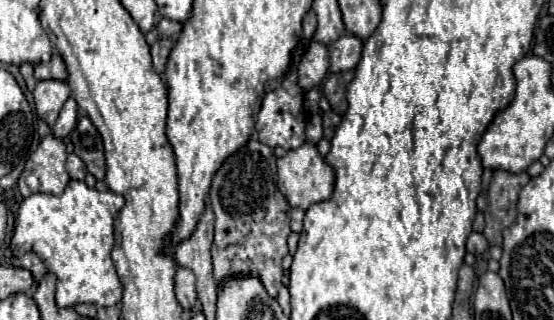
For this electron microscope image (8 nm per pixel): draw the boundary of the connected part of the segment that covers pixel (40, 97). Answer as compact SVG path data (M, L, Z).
M59 80L37 82L33 98L35 98L35 110L39 118L43 118L49 126L53 126L59 116L61 106L69 98L69 86Z

